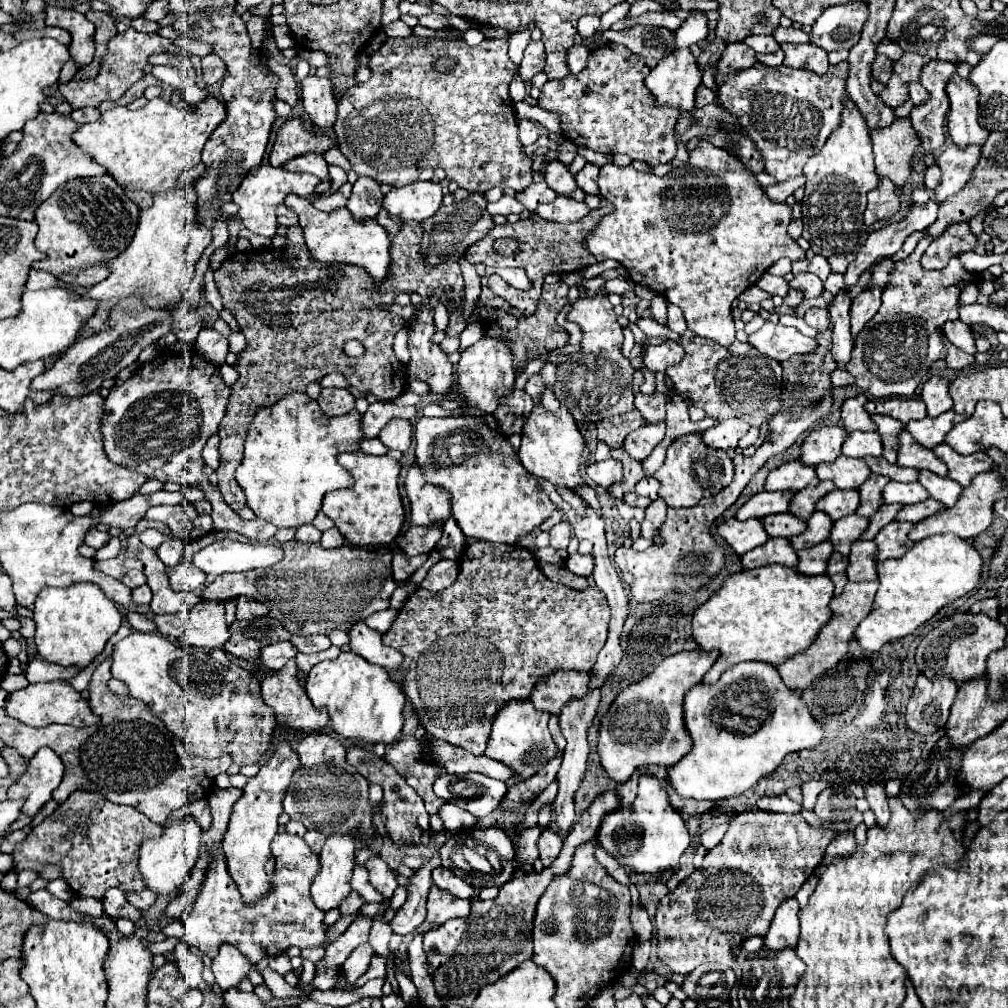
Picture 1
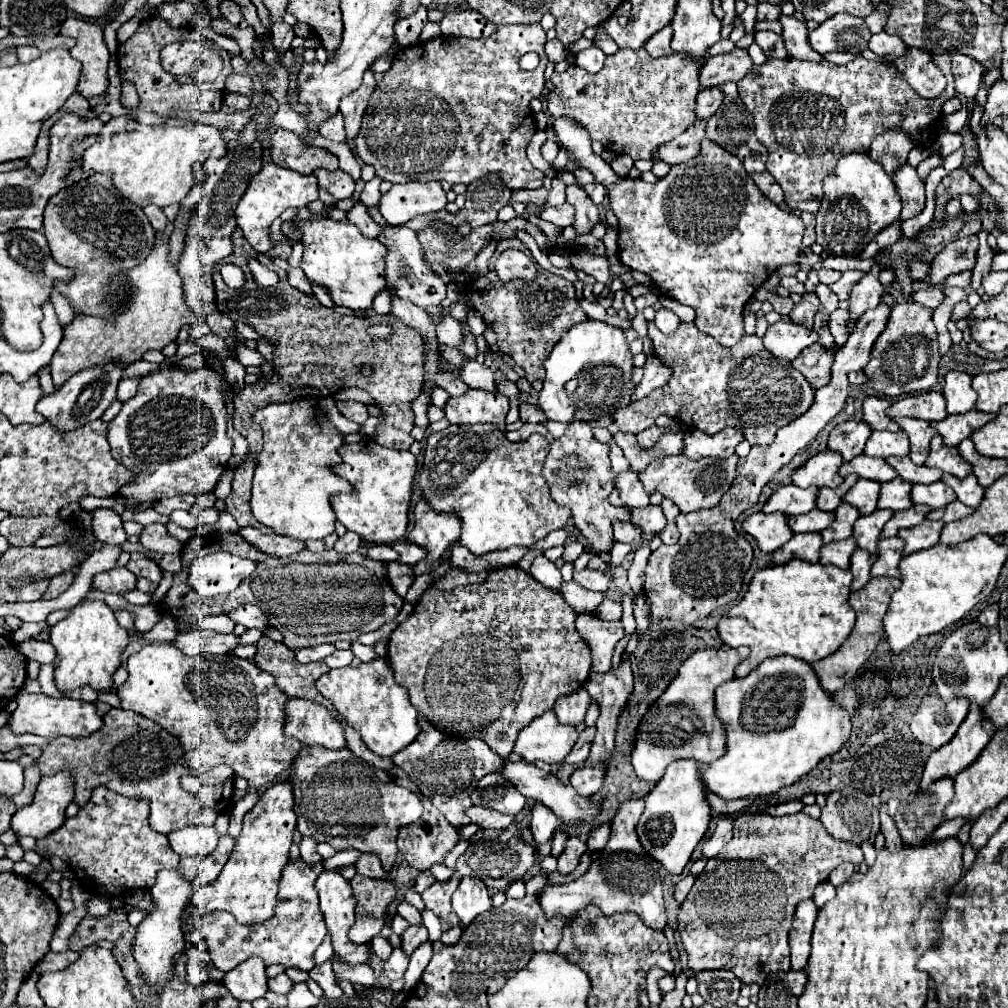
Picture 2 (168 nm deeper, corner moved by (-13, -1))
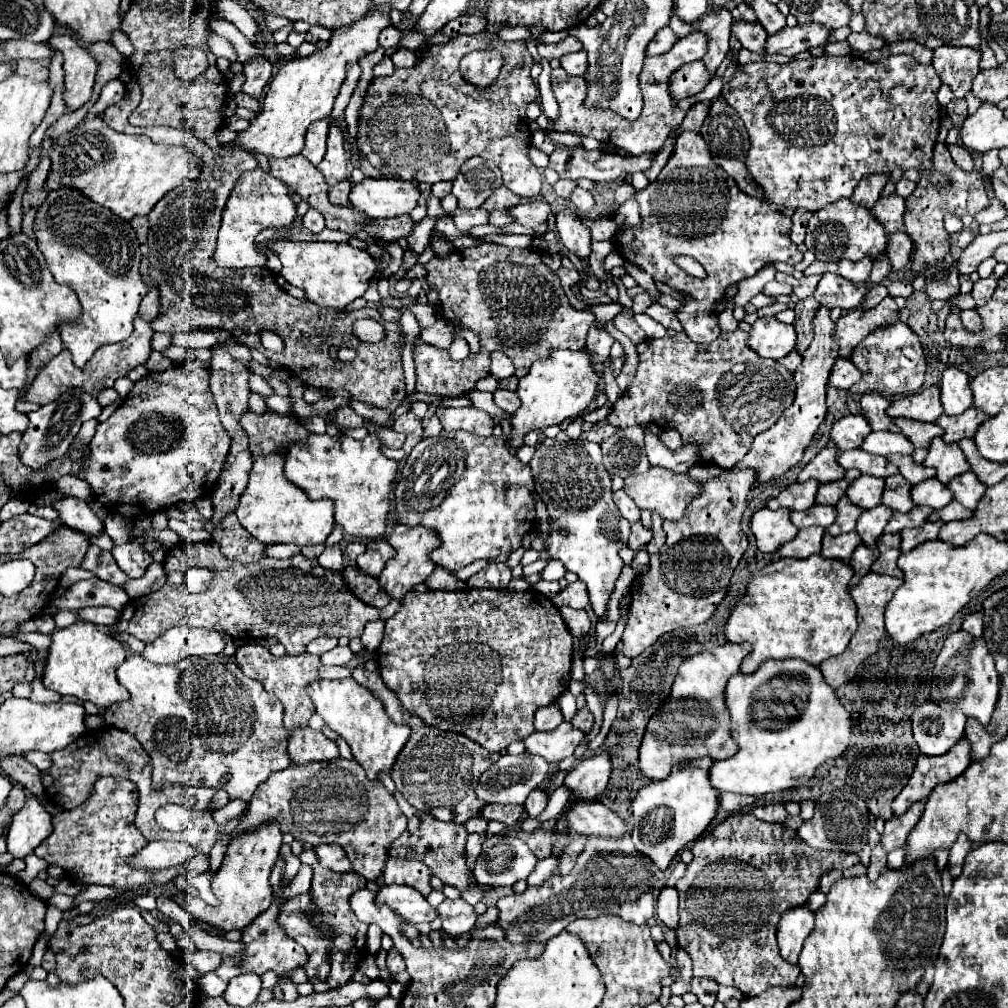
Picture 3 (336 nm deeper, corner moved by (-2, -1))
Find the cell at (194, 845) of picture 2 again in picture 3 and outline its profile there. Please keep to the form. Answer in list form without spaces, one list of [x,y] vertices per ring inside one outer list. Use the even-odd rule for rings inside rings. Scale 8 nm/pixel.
[[[151,841],[141,855],[131,859],[133,867],[149,867],[149,869],[169,869],[185,863],[195,855],[195,849],[183,841]]]

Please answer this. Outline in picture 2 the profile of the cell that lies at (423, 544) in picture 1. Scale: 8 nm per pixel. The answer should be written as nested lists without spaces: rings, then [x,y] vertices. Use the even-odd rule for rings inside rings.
[[[400,539],[392,545],[392,549],[398,553],[398,559],[400,563],[406,563],[406,565],[416,565],[420,559],[424,559],[424,549],[422,547],[416,547],[414,543],[408,543],[406,539]]]

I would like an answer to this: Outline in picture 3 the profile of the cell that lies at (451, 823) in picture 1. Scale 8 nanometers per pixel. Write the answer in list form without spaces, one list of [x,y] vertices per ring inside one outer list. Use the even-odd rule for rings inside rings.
[[[485,805],[479,813],[483,819],[487,821],[501,821],[505,823],[507,827],[515,827],[515,823],[521,819],[523,815],[523,805]]]

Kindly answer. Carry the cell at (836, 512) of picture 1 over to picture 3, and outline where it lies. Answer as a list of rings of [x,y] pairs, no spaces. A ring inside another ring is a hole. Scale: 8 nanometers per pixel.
[[[861,475],[859,479],[855,479],[849,489],[847,489],[847,497],[853,505],[861,507],[861,509],[873,509],[881,503],[881,493],[883,493],[883,485],[885,481],[881,477],[873,477],[873,475]]]

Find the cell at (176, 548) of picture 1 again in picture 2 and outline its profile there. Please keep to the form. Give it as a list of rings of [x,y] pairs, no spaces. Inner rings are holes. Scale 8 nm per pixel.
[[[162,555],[160,559],[160,567],[162,571],[168,571],[168,573],[180,573],[182,571],[182,561],[180,561],[180,555]]]

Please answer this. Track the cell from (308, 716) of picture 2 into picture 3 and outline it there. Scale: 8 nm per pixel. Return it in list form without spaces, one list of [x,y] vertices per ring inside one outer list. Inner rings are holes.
[[[311,727],[295,729],[287,739],[287,751],[293,763],[305,763],[305,761],[329,761],[339,757],[337,743],[327,739],[321,731],[315,731]]]

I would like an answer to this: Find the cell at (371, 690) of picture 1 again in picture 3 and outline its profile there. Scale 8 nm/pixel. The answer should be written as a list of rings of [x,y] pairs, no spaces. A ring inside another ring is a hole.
[[[345,677],[335,681],[327,679],[313,681],[307,687],[307,693],[315,705],[315,711],[323,717],[323,721],[349,743],[355,761],[365,769],[369,779],[377,779],[379,771],[389,771],[393,767],[411,729],[409,725],[395,723],[387,715],[383,701],[373,691],[353,681],[353,677]]]

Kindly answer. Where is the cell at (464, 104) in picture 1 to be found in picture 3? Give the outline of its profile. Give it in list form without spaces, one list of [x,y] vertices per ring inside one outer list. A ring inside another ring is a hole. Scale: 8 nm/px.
[[[475,33],[475,35],[459,35],[443,45],[429,45],[425,53],[421,53],[413,67],[395,67],[391,77],[375,77],[367,89],[365,103],[359,109],[359,127],[357,127],[357,145],[359,151],[369,159],[369,163],[381,171],[385,179],[415,179],[419,183],[435,185],[439,181],[453,181],[457,177],[459,167],[479,155],[483,159],[495,161],[503,171],[503,185],[517,193],[519,197],[531,199],[541,191],[543,177],[537,167],[527,159],[527,151],[531,145],[529,119],[525,115],[527,103],[535,101],[539,91],[535,81],[529,75],[533,65],[531,53],[527,51],[525,41],[503,41],[493,33]],[[495,49],[503,55],[503,67],[499,77],[489,87],[477,87],[461,77],[459,61],[463,55],[471,51]]]

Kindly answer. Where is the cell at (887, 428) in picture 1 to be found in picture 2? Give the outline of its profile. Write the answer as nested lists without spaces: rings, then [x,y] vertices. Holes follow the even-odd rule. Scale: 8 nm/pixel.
[[[896,419],[896,423],[902,427],[902,431],[908,433],[912,449],[910,449],[910,457],[916,465],[924,465],[928,451],[930,451],[930,439],[936,435],[936,431],[930,427],[928,421],[922,419]]]

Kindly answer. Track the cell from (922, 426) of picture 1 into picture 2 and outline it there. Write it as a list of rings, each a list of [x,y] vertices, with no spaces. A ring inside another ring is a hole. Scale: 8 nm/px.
[[[974,409],[974,411],[962,413],[962,415],[948,415],[946,419],[932,421],[930,425],[936,427],[936,431],[944,437],[944,443],[948,447],[954,447],[954,445],[960,445],[960,441],[970,437],[972,431],[986,425],[994,417],[996,415],[992,415],[992,413],[980,413],[980,411]]]

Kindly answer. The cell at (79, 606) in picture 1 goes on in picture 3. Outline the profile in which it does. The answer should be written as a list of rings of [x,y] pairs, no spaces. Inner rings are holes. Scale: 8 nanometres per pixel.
[[[75,621],[69,627],[51,633],[43,685],[51,691],[57,691],[59,695],[73,695],[81,701],[93,701],[99,709],[107,709],[109,705],[129,697],[125,687],[121,687],[115,677],[115,669],[119,663],[123,663],[125,657],[127,651],[123,643],[113,635],[101,633],[99,627],[91,621]]]

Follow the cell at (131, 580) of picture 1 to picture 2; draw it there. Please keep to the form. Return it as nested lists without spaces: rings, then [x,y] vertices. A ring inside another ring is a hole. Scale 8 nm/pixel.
[[[132,553],[126,567],[128,567],[136,577],[146,577],[146,579],[150,579],[150,581],[154,581],[154,583],[160,583],[160,579],[162,579],[160,567],[158,567],[148,555],[144,555],[144,553]]]

